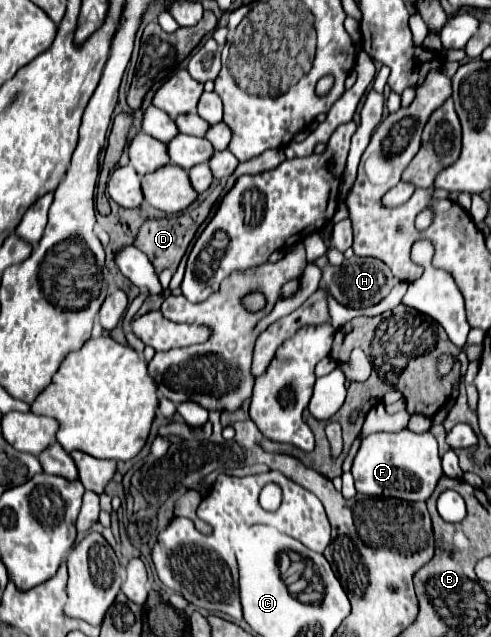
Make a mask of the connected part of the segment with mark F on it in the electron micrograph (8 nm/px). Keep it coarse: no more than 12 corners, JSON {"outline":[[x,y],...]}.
{"outline":[[372,433],[362,495],[426,501],[444,475],[432,433]]}

